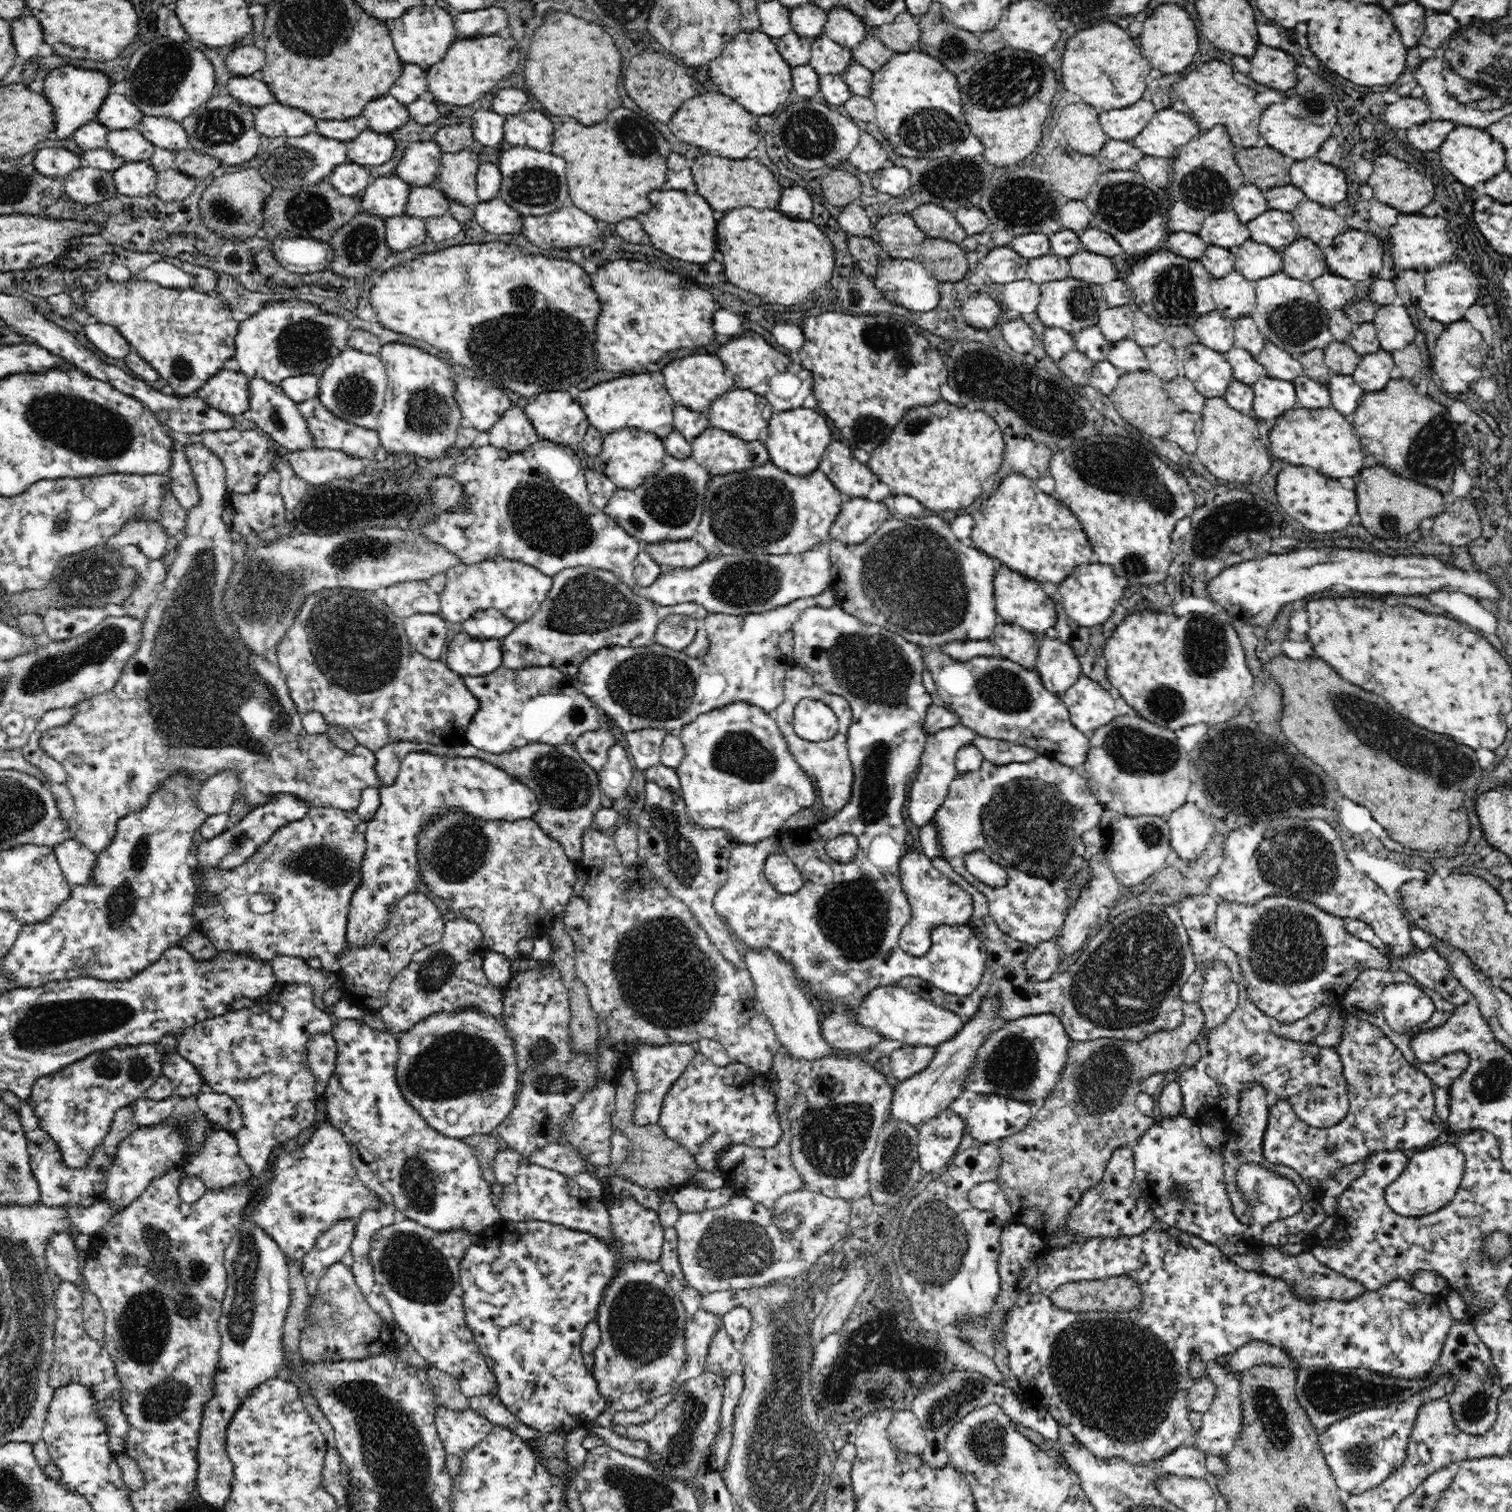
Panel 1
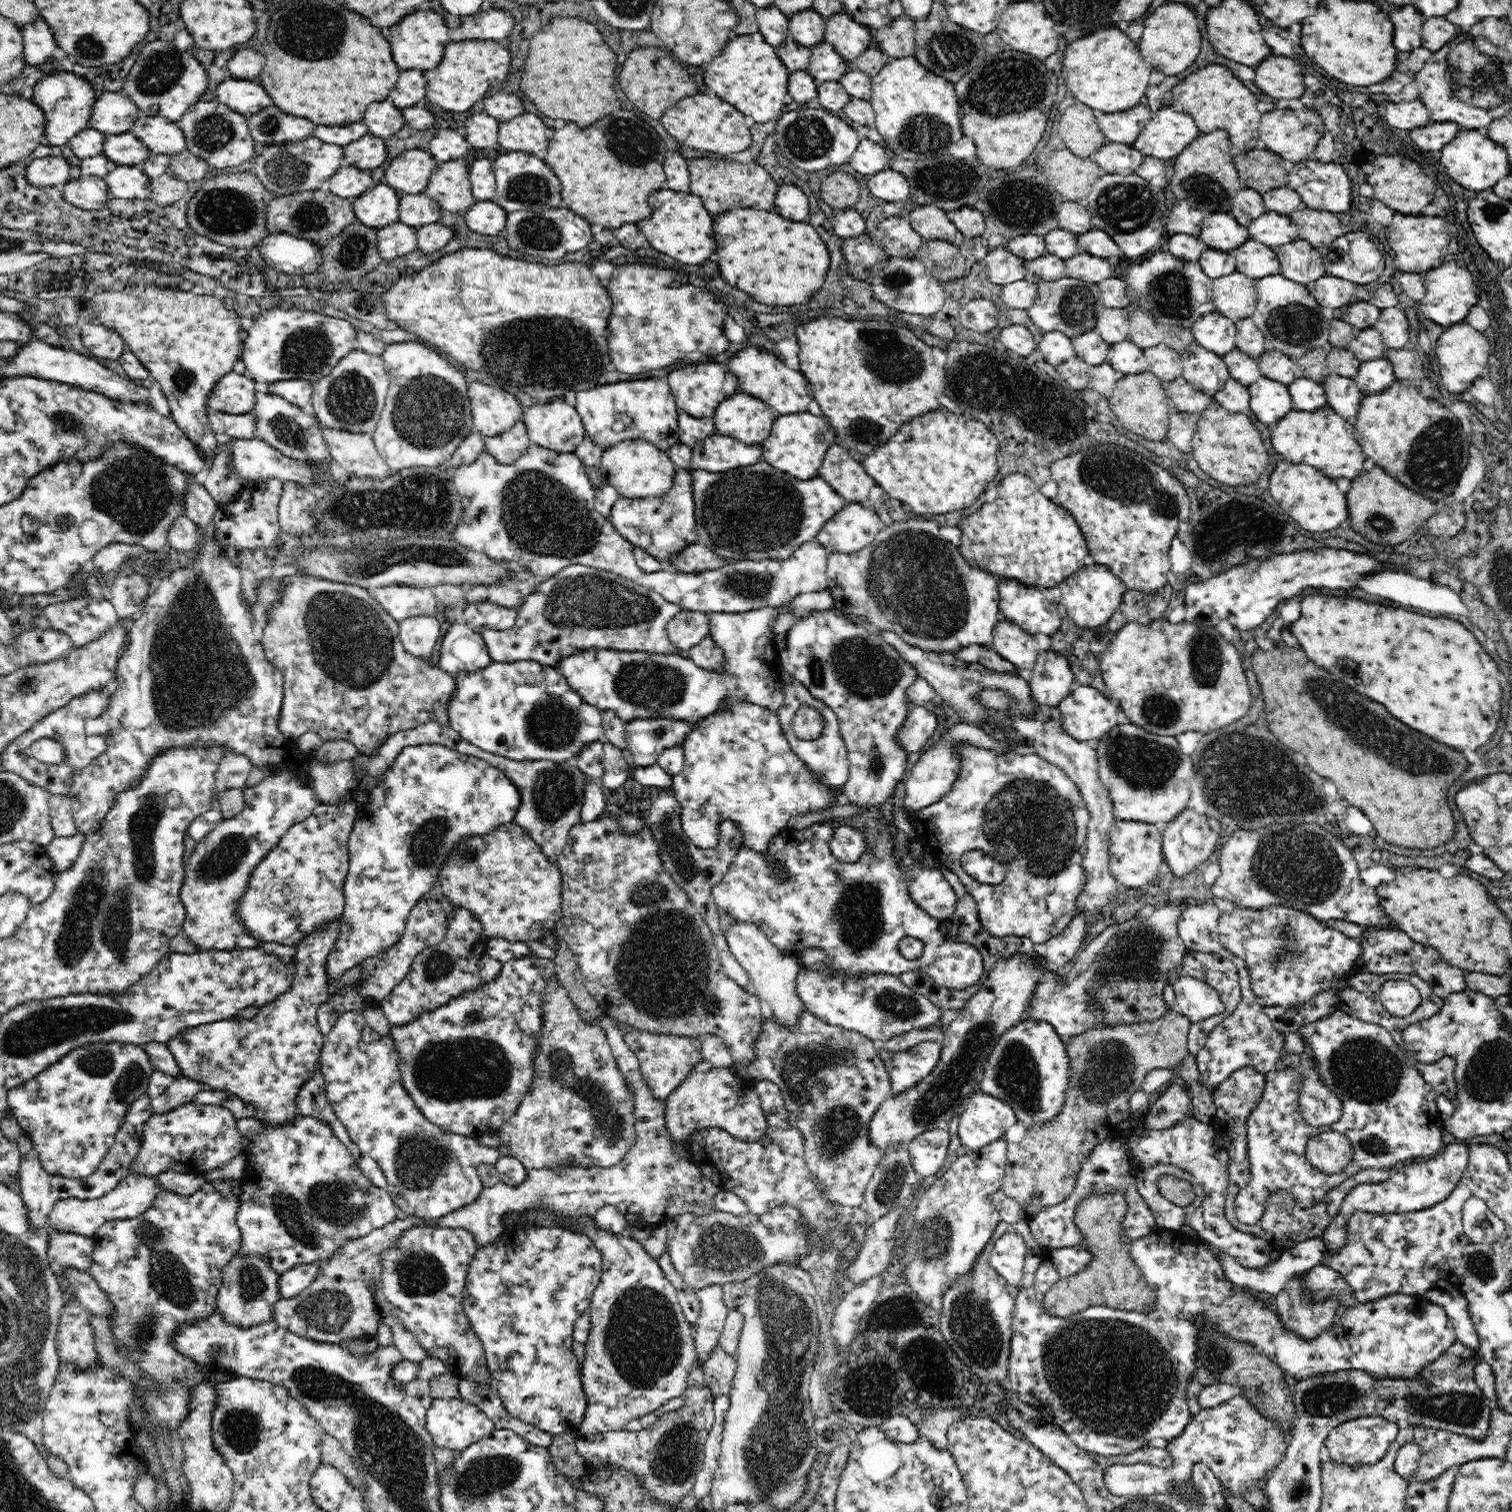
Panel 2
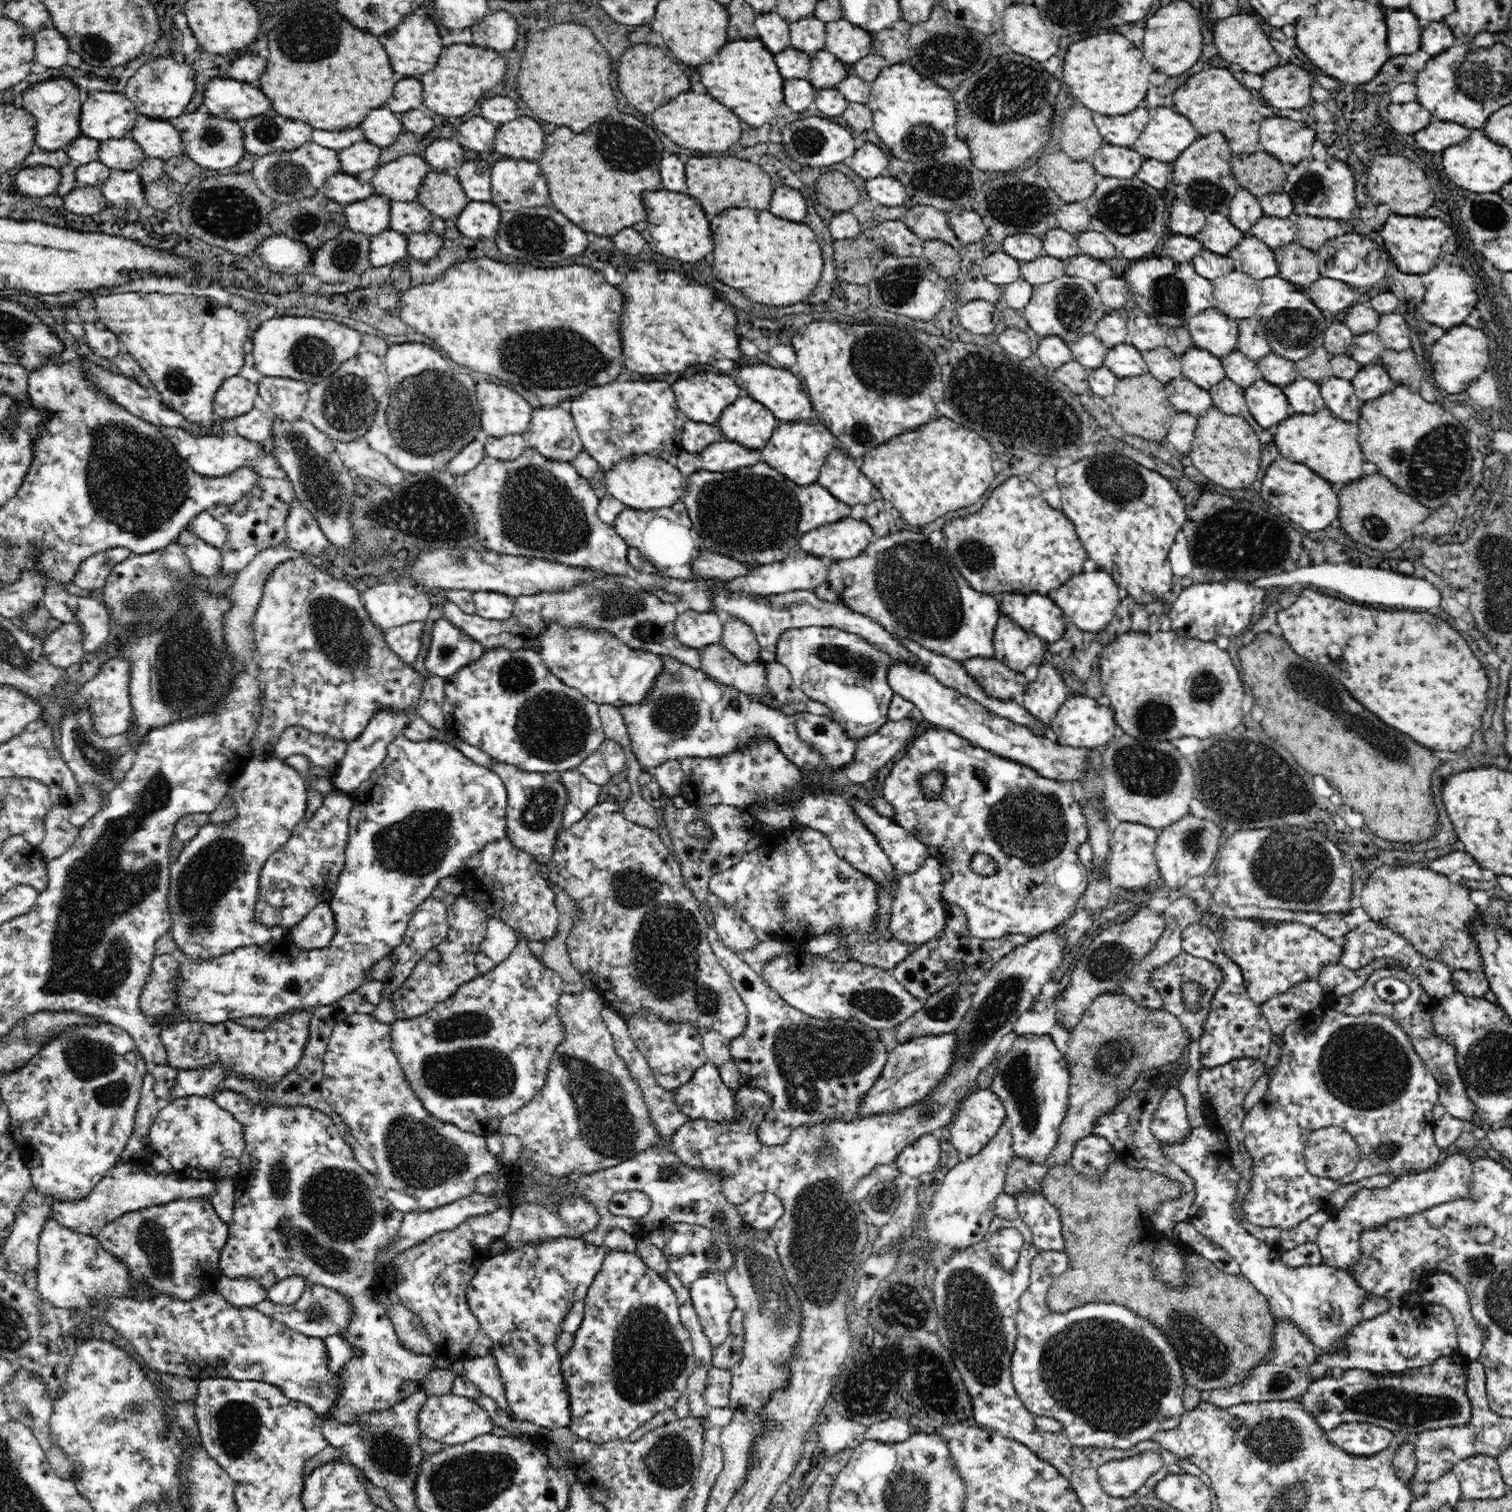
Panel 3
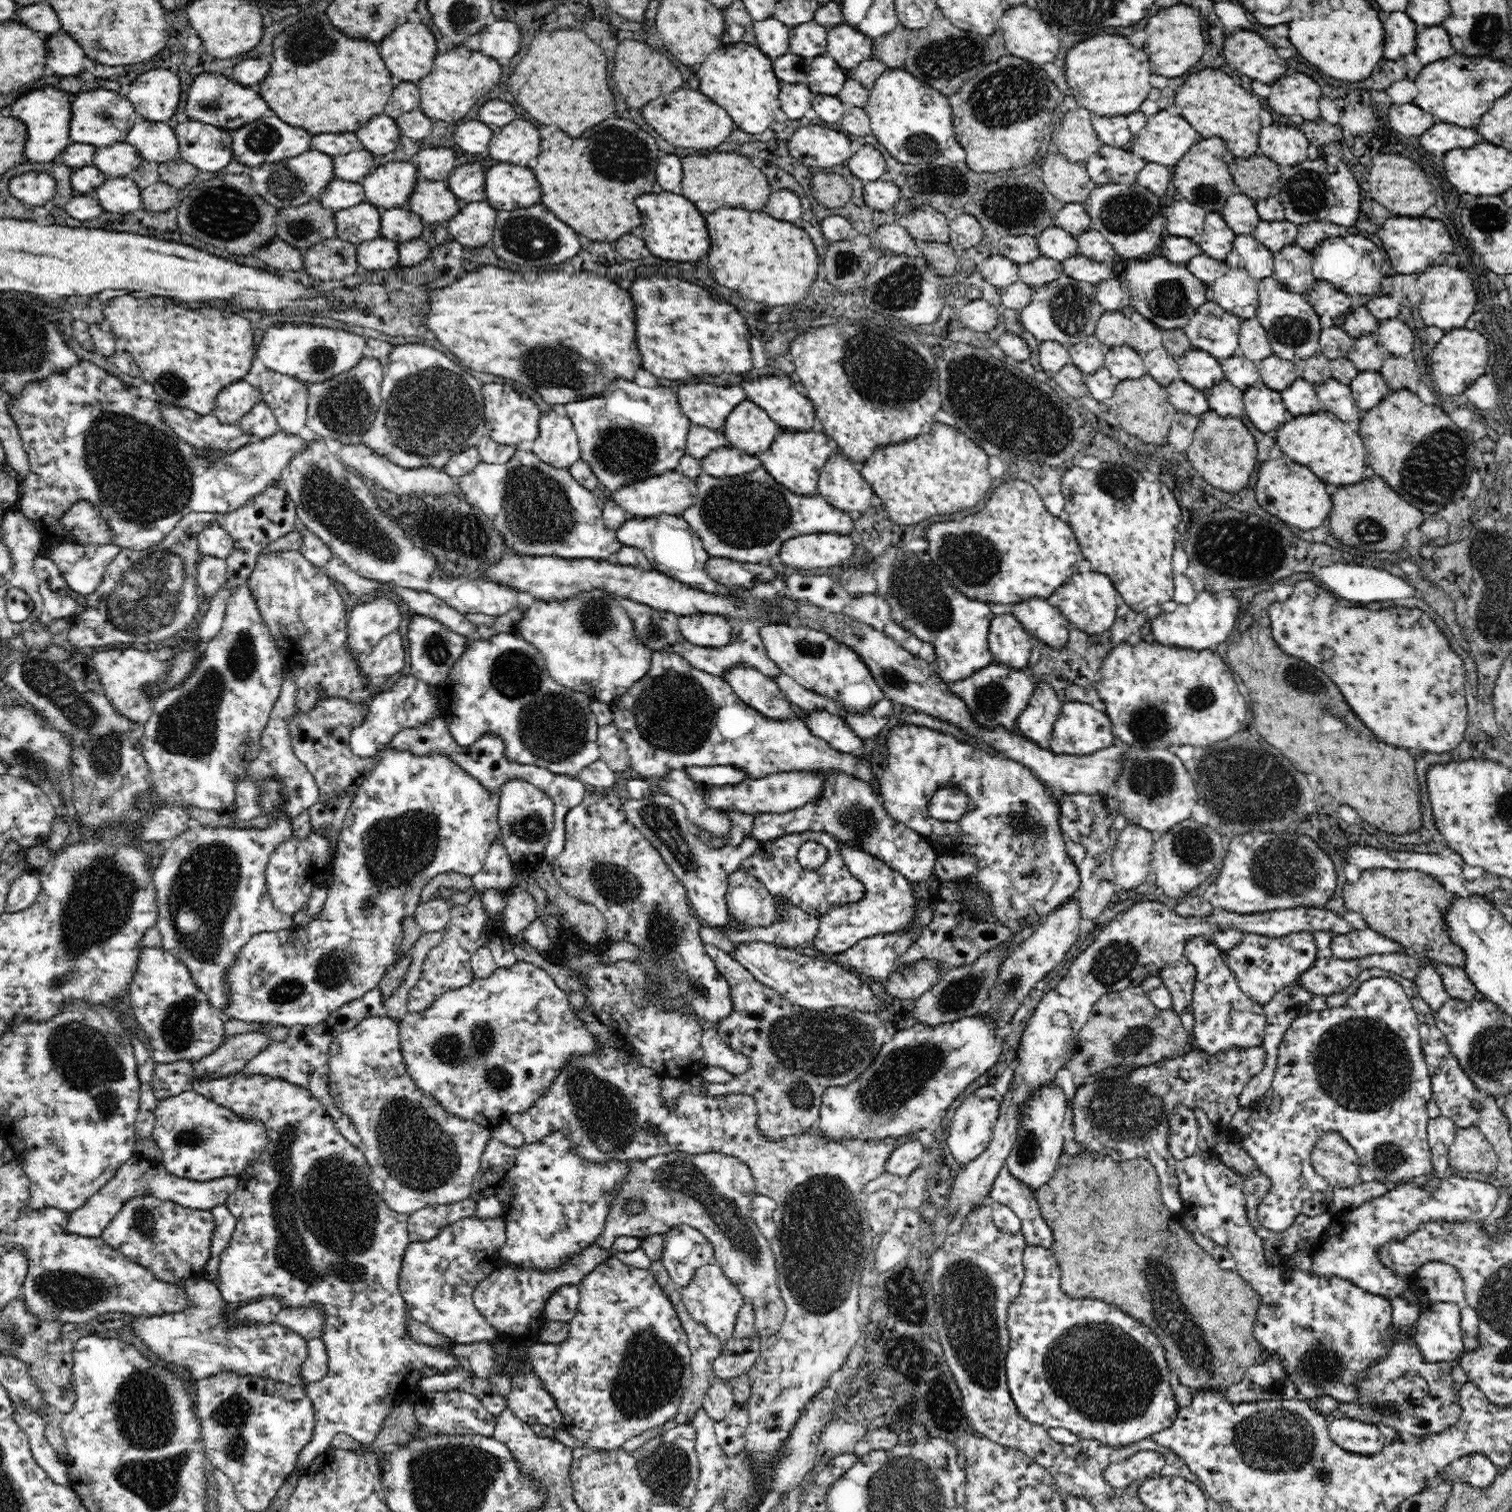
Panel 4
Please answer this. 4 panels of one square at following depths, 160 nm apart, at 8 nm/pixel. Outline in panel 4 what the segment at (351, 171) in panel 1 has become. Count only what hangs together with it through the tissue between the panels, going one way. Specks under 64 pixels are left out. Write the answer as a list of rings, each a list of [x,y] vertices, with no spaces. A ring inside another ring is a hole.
[[[335,179],[322,191],[318,199],[323,207],[333,210],[335,213],[339,210],[356,206],[365,202],[365,190],[361,183],[347,182],[345,179]]]

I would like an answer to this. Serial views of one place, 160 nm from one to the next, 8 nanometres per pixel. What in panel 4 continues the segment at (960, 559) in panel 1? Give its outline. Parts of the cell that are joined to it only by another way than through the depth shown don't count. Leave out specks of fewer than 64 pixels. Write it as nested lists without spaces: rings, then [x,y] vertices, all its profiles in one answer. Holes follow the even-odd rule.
[[[887,547],[886,554],[880,556],[876,562],[872,562],[868,568],[850,568],[842,574],[840,580],[844,590],[852,597],[860,597],[865,594],[875,594],[882,597],[890,605],[891,617],[899,622],[904,629],[908,629],[916,638],[922,642],[928,643],[936,651],[936,660],[932,670],[937,672],[938,677],[946,685],[961,681],[974,674],[975,671],[988,666],[993,662],[993,654],[989,649],[989,626],[991,620],[995,617],[990,611],[988,603],[980,602],[976,599],[970,600],[961,591],[958,591],[950,579],[947,579],[938,571],[936,566],[932,565],[924,556],[906,557],[906,554],[900,548]]]

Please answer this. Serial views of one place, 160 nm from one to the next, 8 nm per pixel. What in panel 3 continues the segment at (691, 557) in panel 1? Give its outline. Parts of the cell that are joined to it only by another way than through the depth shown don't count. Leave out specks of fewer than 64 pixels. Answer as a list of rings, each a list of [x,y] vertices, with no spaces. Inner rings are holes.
[[[702,548],[691,570],[704,579],[731,580],[747,574],[750,564]]]

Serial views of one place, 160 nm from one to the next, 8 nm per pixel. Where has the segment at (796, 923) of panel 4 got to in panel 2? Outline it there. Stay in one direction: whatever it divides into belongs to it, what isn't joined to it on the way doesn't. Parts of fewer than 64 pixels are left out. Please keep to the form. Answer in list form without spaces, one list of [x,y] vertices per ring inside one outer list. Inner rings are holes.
[[[664,786],[664,788],[650,787],[650,792],[652,806],[642,816],[642,822],[646,823],[651,829],[655,841],[658,842],[663,870],[666,870],[666,873],[676,882],[676,885],[689,896],[694,908],[699,911],[703,920],[709,926],[725,974],[743,990],[751,991],[747,972],[743,969],[743,966],[740,966],[740,963],[730,951],[728,943],[726,943],[723,932],[723,915],[711,895],[713,887],[722,881],[722,878],[730,869],[730,864],[734,861],[734,856],[744,846],[743,835],[739,832],[739,826],[734,821],[722,821],[719,825],[720,842],[718,846],[711,847],[710,850],[703,850],[702,847],[695,846],[690,838],[683,833],[681,825],[681,810],[683,808],[677,801],[673,788],[671,786]],[[806,1010],[792,1028],[783,1028],[774,1016],[766,1017],[764,1030],[756,1042],[756,1060],[746,1068],[754,1080],[773,1082],[782,1092],[787,1122],[802,1133],[807,1168],[819,1182],[823,1196],[839,1206],[860,1207],[866,1187],[883,1157],[883,1152],[869,1138],[871,1119],[878,1107],[892,1096],[889,1072],[879,1055],[879,1044],[859,1032],[825,1023]]]

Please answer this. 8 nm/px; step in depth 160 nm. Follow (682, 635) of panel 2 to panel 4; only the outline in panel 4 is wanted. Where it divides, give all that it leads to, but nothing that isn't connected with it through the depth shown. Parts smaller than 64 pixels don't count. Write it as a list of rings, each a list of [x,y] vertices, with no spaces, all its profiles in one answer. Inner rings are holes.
[[[691,614],[679,617],[679,629],[687,642],[695,646],[727,646],[734,640],[734,631],[725,616],[717,614]]]

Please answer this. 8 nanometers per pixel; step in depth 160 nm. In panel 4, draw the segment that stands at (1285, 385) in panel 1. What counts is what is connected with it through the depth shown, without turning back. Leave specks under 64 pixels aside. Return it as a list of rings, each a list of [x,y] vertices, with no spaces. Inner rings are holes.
[[[1261,381],[1244,391],[1243,402],[1246,414],[1262,433],[1277,430],[1289,419],[1279,391],[1270,390]]]

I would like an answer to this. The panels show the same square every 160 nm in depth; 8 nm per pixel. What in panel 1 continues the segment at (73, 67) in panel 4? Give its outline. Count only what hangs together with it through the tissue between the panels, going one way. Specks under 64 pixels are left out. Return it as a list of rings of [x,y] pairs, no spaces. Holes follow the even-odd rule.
[[[22,16],[20,20],[11,20],[12,36],[17,56],[21,61],[38,56],[38,48],[44,44],[42,26],[32,16]]]

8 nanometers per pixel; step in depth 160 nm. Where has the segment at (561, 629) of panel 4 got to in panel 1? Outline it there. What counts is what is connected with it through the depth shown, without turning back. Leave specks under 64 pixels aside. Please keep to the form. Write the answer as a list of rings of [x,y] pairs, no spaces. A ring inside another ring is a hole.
[[[806,597],[778,606],[766,612],[731,615],[708,613],[704,619],[707,637],[710,640],[709,653],[700,658],[689,657],[683,651],[675,651],[660,644],[633,648],[624,646],[607,647],[597,650],[586,658],[578,672],[571,678],[572,686],[585,694],[601,712],[611,716],[620,730],[642,730],[645,728],[662,728],[677,733],[683,726],[694,722],[701,714],[717,708],[728,706],[732,702],[744,701],[759,706],[772,713],[784,700],[784,682],[786,678],[786,659],[778,648],[780,636],[790,630],[807,608],[816,606],[815,597]]]

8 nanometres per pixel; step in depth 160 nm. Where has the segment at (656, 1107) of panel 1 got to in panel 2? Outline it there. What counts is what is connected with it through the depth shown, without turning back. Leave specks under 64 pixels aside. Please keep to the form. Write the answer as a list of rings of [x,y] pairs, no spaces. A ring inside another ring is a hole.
[[[628,1030],[624,1034],[625,1041],[639,1058],[639,1068],[647,1081],[651,1093],[659,1100],[666,1100],[681,1083],[695,1063],[704,1060],[702,1043],[699,1037],[680,1037],[666,1034],[648,1033],[642,1030]]]

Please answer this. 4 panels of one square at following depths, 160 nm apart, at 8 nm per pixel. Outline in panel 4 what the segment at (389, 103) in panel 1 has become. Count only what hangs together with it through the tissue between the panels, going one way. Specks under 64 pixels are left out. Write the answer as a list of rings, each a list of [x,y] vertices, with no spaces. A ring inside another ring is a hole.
[[[382,114],[372,118],[356,134],[363,148],[369,150],[373,155],[385,155],[398,148],[402,135],[396,121]]]

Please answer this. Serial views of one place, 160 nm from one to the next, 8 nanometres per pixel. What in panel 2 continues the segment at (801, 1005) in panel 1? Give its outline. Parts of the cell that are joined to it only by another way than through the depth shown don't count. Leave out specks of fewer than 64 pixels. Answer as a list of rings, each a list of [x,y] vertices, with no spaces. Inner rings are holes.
[[[732,920],[723,932],[730,951],[747,972],[750,988],[756,989],[756,994],[768,1002],[773,1016],[783,1028],[796,1025],[798,1017],[805,1011],[804,1003],[797,993],[797,976],[801,972],[801,966],[798,965],[796,956],[782,955],[781,950],[757,926],[750,923]]]

